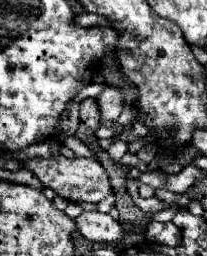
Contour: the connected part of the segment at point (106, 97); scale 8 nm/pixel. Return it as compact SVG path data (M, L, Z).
M108 88L98 96L98 106L100 106L100 116L102 120L118 120L118 116L124 110L124 90L122 88Z

